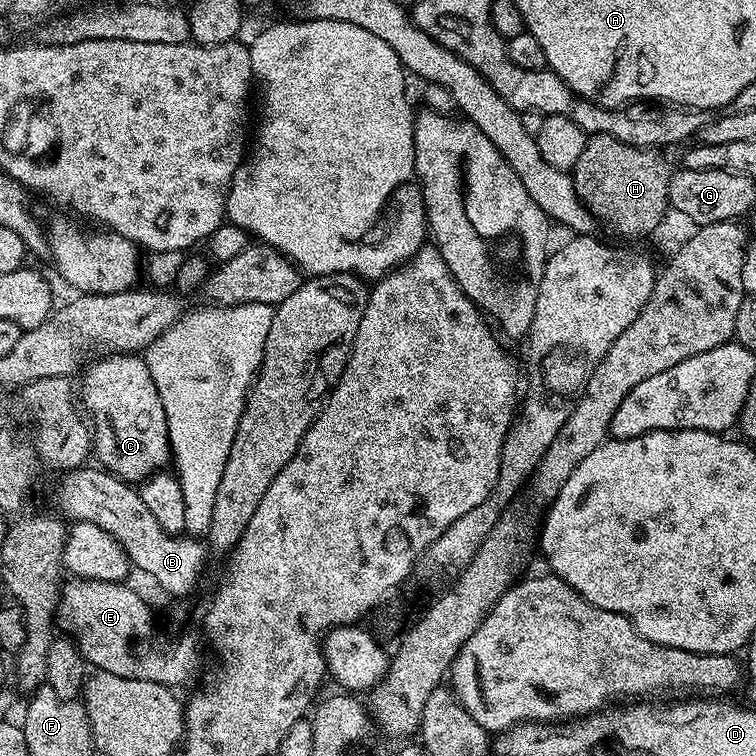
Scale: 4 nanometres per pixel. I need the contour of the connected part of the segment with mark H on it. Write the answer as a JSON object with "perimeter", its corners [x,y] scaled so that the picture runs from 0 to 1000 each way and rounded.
{"perimeter":[[[779,180],[775,198],[770,198],[770,204],[765,208],[765,214],[754,225],[757,239],[762,243],[762,255],[765,257],[765,262],[780,278],[780,283],[784,288],[792,292],[792,295],[795,291],[795,294],[799,295],[802,300],[811,302],[811,304],[815,306],[817,311],[860,311],[861,307],[865,306],[866,302],[877,294],[878,284],[885,284],[886,280],[886,271],[884,269],[884,253],[886,251],[886,235],[889,234],[890,224],[888,221],[884,222],[882,214],[878,213],[877,209],[873,206],[877,205],[874,205],[874,202],[866,196],[840,196],[839,193],[833,193],[828,188],[817,188],[817,183],[812,183],[811,180]]]}

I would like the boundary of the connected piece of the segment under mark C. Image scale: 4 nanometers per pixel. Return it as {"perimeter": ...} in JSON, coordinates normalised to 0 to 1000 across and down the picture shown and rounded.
{"perimeter":[[[143,468],[128,476],[132,476],[128,481],[118,480],[110,488],[104,499],[106,508],[103,503],[103,529],[119,557],[126,607],[132,607],[128,608],[131,618],[151,626],[160,635],[189,638],[206,624],[221,620],[228,608],[228,591],[222,587],[220,542],[214,542],[214,526],[209,526],[204,500],[198,500],[198,489],[184,470]]]}

